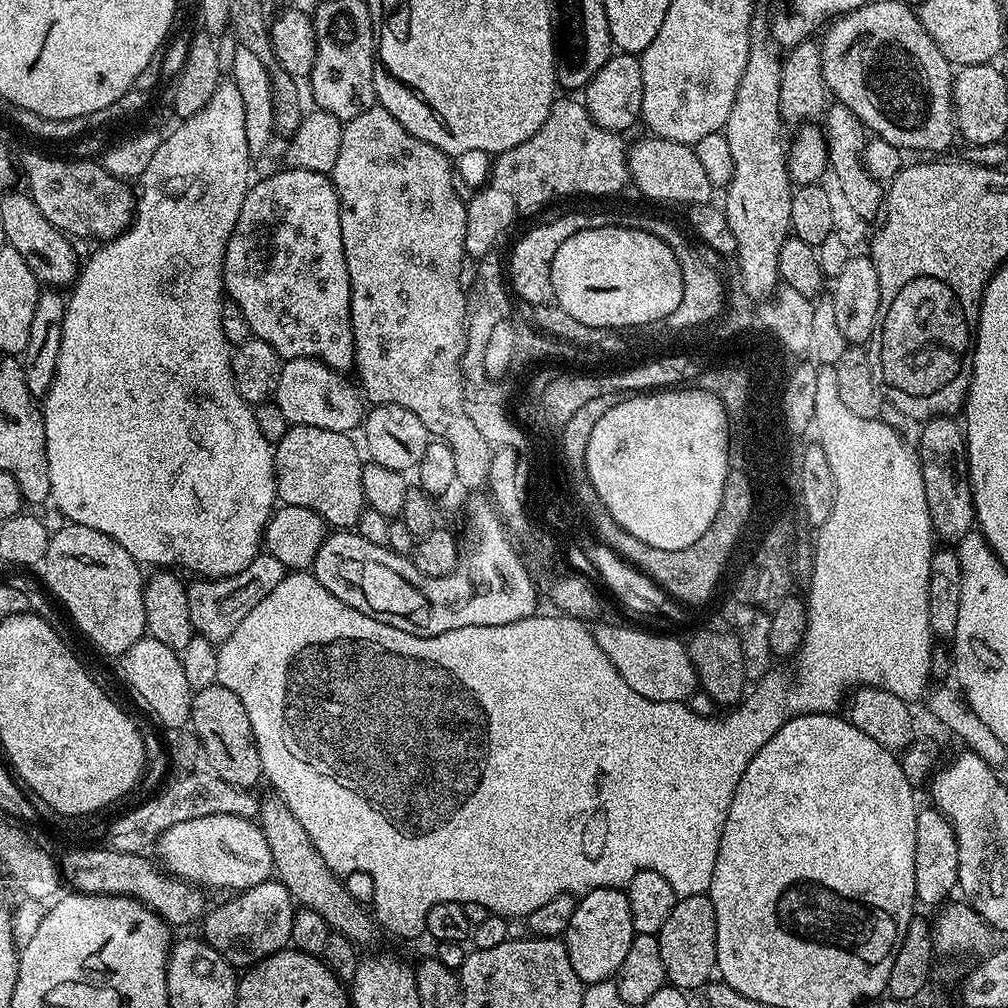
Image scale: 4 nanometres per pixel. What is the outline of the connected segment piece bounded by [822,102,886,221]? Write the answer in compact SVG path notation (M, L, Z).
M839 102L827 105L823 120L822 128L826 133L828 146L828 163L831 171L836 171L836 180L840 183L840 192L844 195L845 202L852 207L854 215L861 216L864 220L874 219L875 221L881 215L884 207L886 188L881 181L868 173L868 169L862 163L860 155L866 143L864 123L847 106Z

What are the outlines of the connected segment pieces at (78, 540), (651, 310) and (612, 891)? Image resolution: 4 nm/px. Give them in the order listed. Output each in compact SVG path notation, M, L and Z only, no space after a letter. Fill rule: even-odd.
M73 524L63 525L51 533L48 538L46 558L42 565L44 584L60 599L62 607L68 611L68 616L84 631L84 636L100 652L119 658L124 655L134 642L143 640L146 635L146 606L144 605L145 573L141 565L114 538L94 530L90 526Z
M628 228L586 229L558 246L552 263L552 294L562 311L586 326L635 330L641 324L665 319L678 308L682 302L682 270L670 246L654 234Z
M599 888L583 893L577 899L574 918L570 918L563 941L570 966L585 986L603 980L612 980L622 966L626 952L630 950L636 931L630 918L630 902L627 891L619 888Z

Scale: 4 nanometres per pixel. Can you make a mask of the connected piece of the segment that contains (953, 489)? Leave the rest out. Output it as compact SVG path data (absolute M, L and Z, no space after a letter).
M932 416L930 419L923 421L919 425L920 437L917 438L916 444L914 440L914 451L916 457L920 460L920 469L922 470L922 486L926 486L926 506L930 514L930 522L932 523L932 530L937 541L945 540L943 542L948 546L955 546L960 543L960 539L966 535L967 532L973 531L974 521L976 519L976 511L972 505L972 487L968 481L968 461L966 459L966 445L964 443L964 430L963 427L951 416Z

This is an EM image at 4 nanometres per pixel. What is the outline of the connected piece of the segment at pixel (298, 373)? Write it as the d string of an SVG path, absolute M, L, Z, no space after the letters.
M284 360L276 374L274 403L286 414L289 425L318 426L322 430L351 433L352 428L361 427L366 408L360 405L361 393L344 379L341 373L333 372L320 360Z

